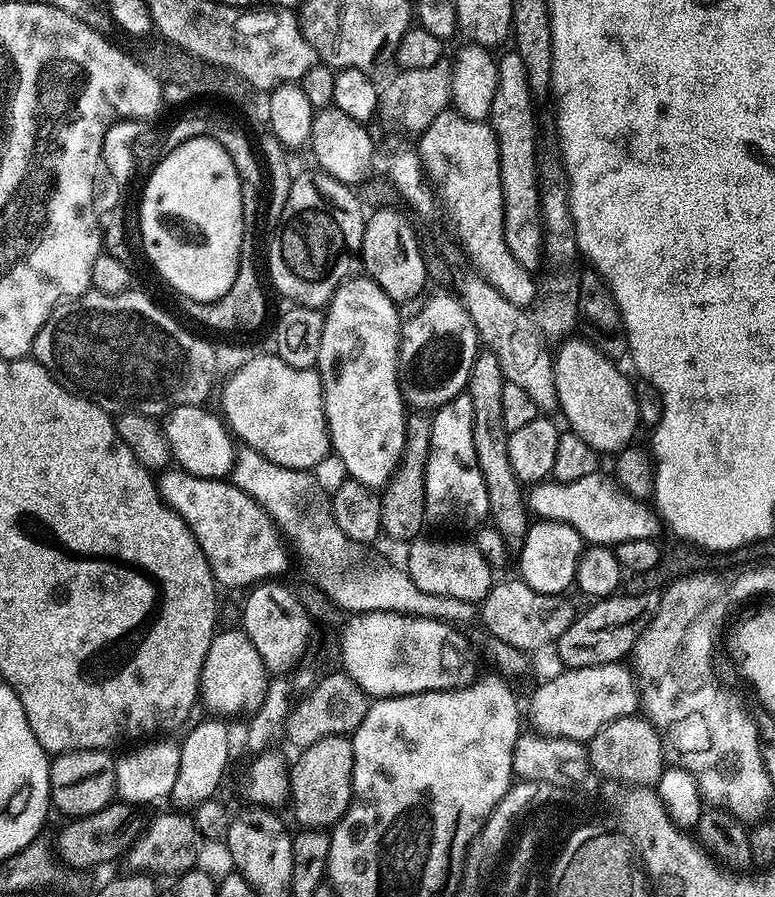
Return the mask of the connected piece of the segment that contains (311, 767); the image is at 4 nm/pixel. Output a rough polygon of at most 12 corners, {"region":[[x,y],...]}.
{"region":[[348,736],[299,749],[288,773],[292,816],[331,829],[352,801]]}

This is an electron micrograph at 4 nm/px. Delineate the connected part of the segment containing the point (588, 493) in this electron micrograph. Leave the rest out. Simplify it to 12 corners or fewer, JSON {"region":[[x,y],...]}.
{"region":[[609,477],[533,484],[533,517],[589,545],[653,539],[649,505]]}

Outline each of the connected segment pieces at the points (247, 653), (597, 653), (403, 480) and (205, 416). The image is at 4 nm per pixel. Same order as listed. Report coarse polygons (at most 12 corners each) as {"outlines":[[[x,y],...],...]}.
{"outlines":[[[238,628],[213,636],[200,700],[214,714],[253,712],[270,674]],[[661,593],[597,599],[557,638],[565,668],[631,653]],[[406,415],[400,467],[383,489],[382,532],[411,542],[426,528],[432,418]],[[199,404],[163,421],[179,467],[227,477],[238,448],[227,423]]]}

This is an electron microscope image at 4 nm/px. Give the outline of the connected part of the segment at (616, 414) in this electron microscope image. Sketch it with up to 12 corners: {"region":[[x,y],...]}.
{"region":[[590,341],[552,361],[559,411],[596,452],[641,427],[633,381]]}

